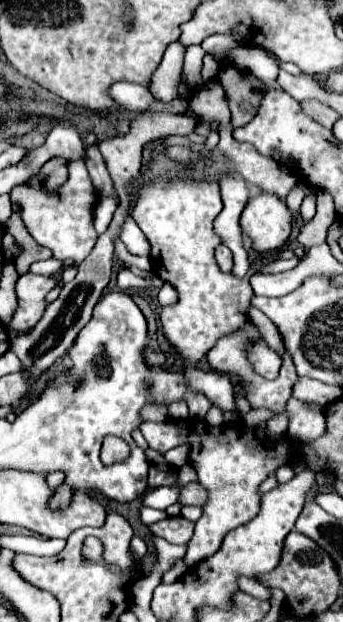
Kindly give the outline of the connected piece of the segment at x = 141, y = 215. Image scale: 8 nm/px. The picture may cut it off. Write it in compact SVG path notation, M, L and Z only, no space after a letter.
M154 178L152 184L148 182L140 188L132 206L132 216L152 246L152 272L178 290L176 306L162 308L160 320L166 340L174 346L176 354L184 358L184 380L190 390L204 394L212 404L222 410L234 411L234 387L230 379L216 371L200 370L198 362L222 336L240 332L246 322L250 322L248 298L252 296L252 288L248 278L271 263L271 255L256 260L242 280L224 274L214 260L214 250L222 244L222 238L214 232L214 218L220 212L222 200L218 182L192 178Z

